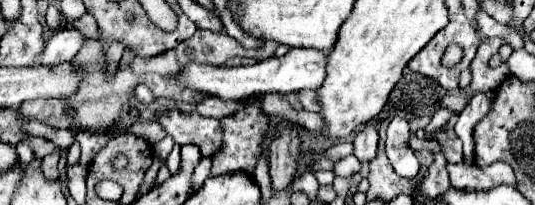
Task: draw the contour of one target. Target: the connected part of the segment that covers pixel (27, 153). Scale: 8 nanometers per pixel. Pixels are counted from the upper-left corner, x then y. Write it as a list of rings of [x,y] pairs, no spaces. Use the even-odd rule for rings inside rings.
[[[28,137],[21,140],[17,144],[16,150],[23,164],[28,164],[34,159],[43,159],[47,154],[51,154],[55,150],[58,150],[60,155],[63,152],[63,149],[40,137]]]

